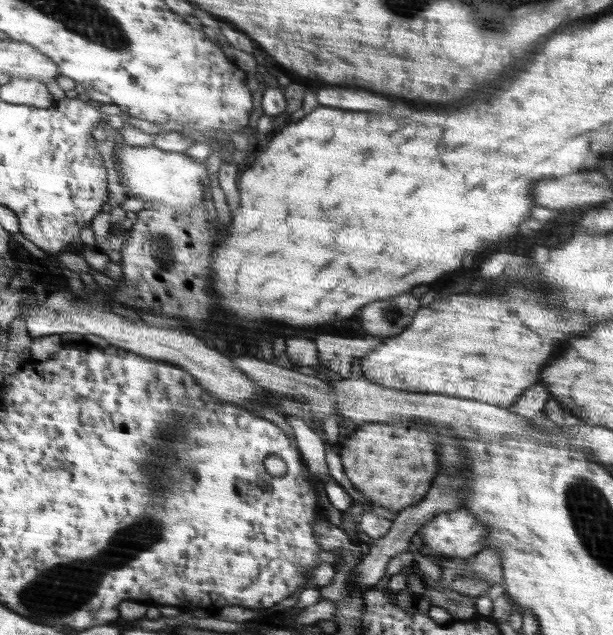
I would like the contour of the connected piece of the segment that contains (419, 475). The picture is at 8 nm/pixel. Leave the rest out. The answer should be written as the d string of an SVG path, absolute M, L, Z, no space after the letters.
M402 422L364 424L357 428L350 438L345 440L339 453L344 472L354 488L362 493L367 500L370 500L372 504L375 502L375 504L395 513L410 505L418 504L430 491L432 478L436 479L436 474L438 474L438 470L436 470L438 468L438 450L428 448L428 444L432 446L432 436L430 436L428 428L416 426L416 424L405 426L410 426L410 430L404 428Z

